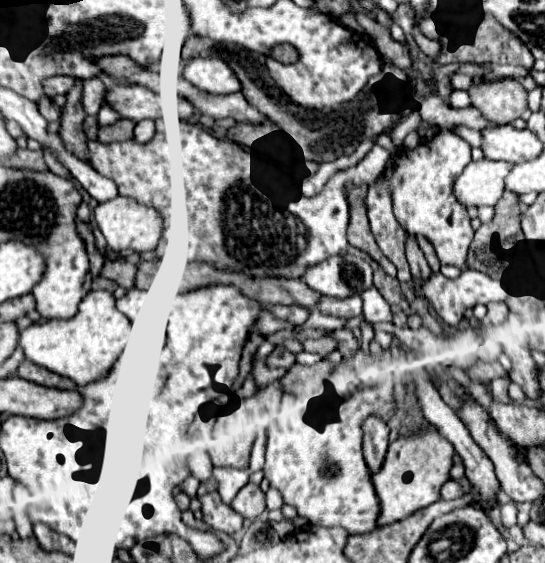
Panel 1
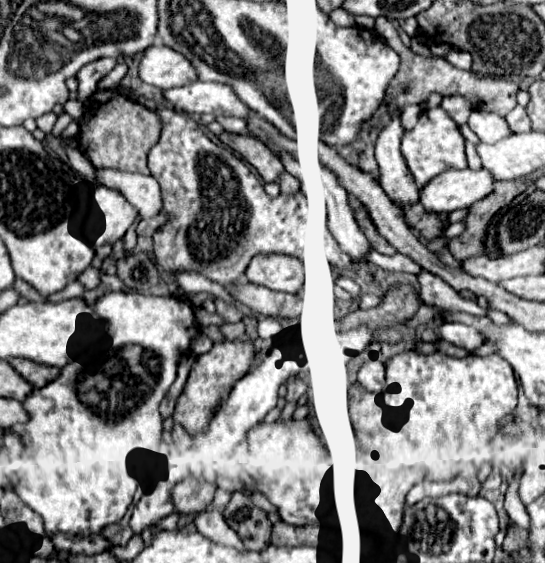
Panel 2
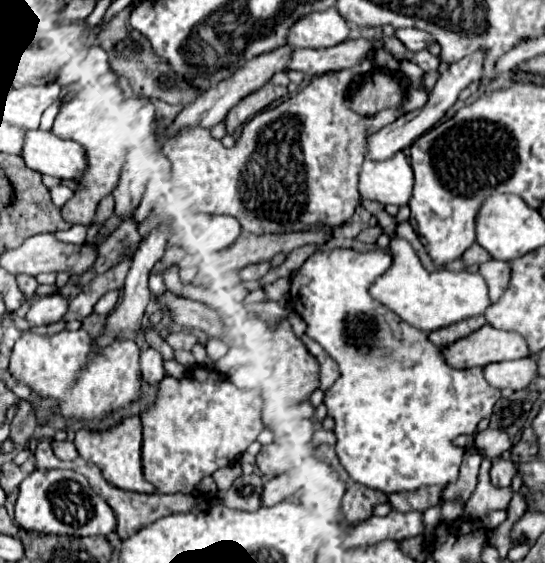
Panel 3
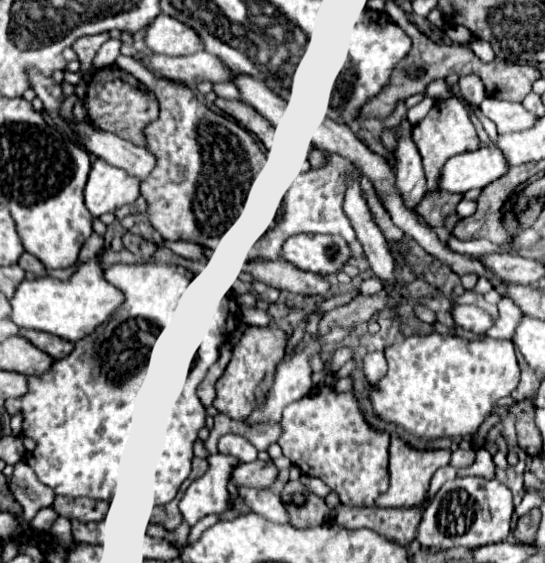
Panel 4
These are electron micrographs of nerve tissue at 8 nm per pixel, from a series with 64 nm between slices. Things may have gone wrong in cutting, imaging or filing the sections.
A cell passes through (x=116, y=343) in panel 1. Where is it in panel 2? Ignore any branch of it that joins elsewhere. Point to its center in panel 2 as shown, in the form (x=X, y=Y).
(x=50, y=335)

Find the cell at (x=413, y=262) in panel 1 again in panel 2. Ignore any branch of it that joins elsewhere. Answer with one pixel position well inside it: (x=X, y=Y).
(x=395, y=178)

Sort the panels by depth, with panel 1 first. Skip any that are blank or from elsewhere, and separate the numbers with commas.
1, 3, 4, 2

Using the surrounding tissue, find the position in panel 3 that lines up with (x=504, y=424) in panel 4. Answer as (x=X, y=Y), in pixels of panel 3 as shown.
(x=21, y=414)

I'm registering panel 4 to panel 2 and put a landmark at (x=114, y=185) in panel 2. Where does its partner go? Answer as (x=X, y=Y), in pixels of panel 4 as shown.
(x=114, y=157)

